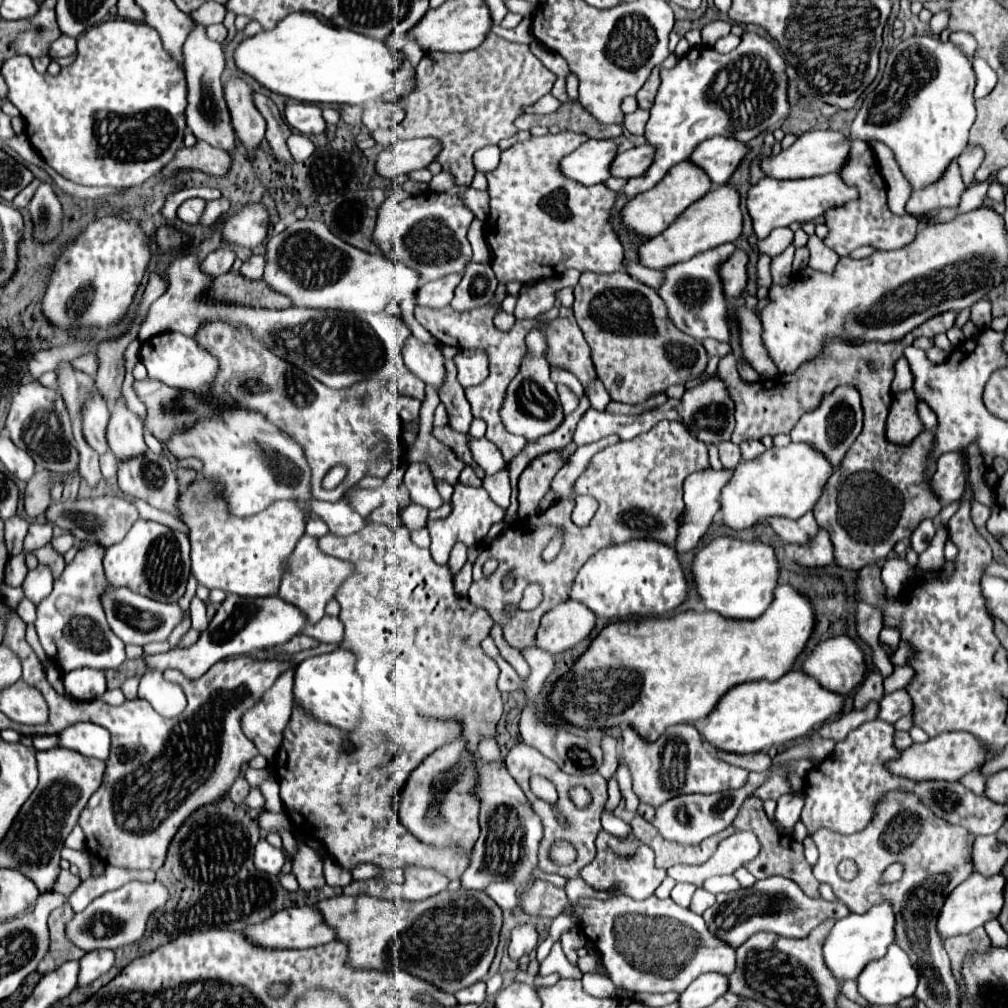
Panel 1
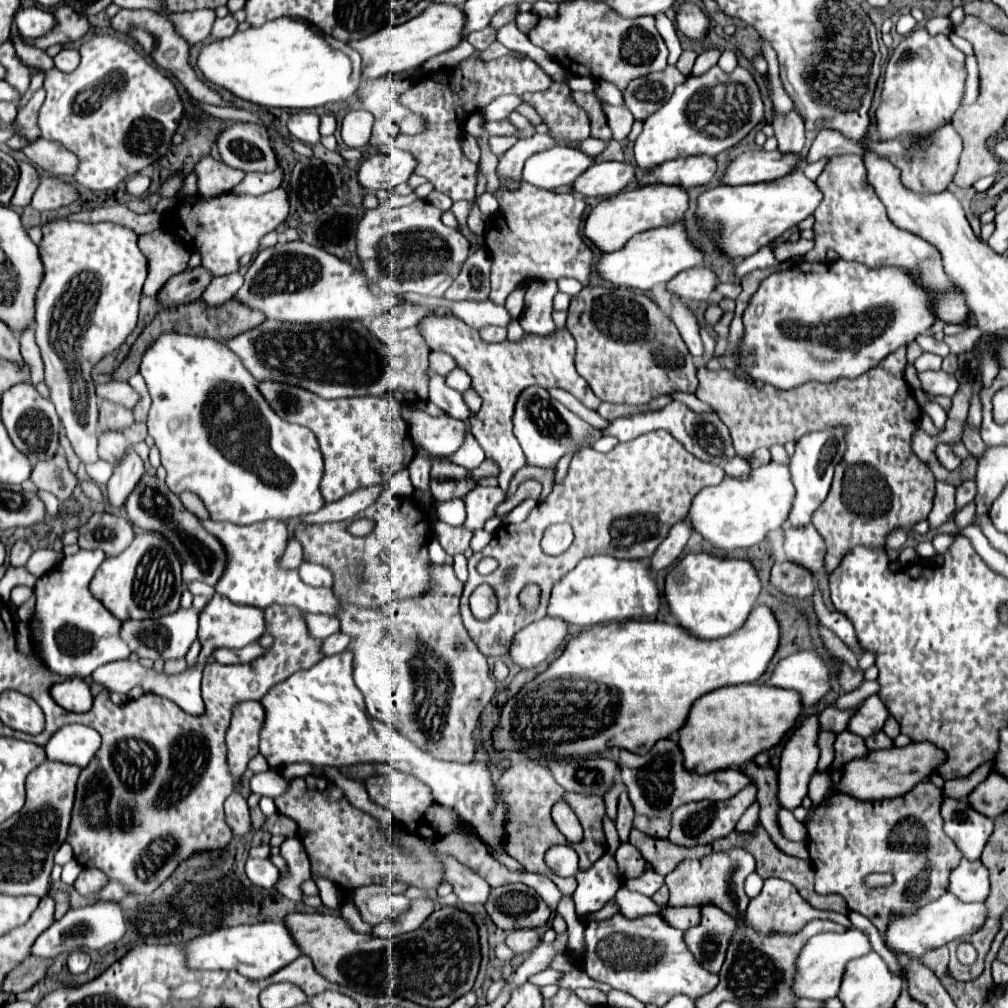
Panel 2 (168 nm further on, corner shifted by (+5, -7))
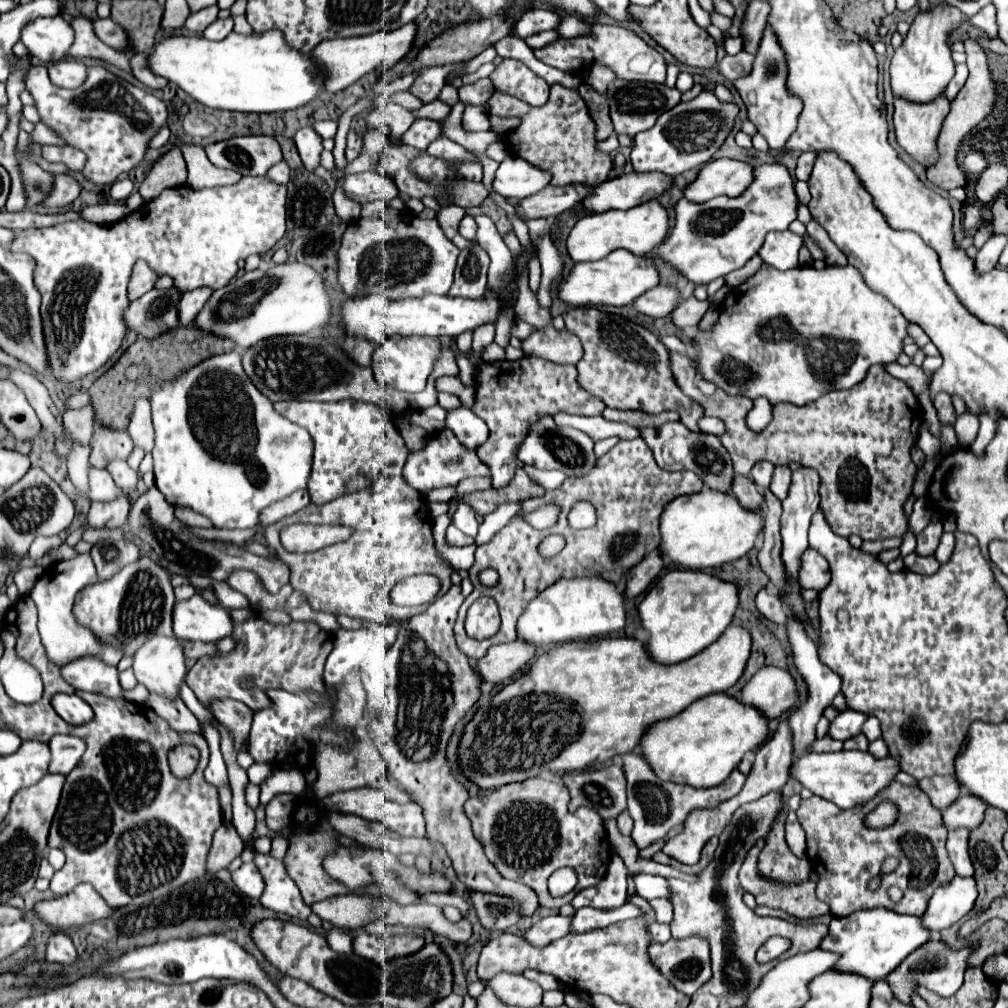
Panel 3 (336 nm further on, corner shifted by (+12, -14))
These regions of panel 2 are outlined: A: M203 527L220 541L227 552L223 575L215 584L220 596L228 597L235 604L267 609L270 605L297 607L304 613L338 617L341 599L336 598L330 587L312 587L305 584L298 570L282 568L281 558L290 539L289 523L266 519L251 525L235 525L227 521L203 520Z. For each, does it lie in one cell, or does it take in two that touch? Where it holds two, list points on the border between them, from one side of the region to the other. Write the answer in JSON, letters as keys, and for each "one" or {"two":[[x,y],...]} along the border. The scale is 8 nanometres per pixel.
{"A":"one"}

